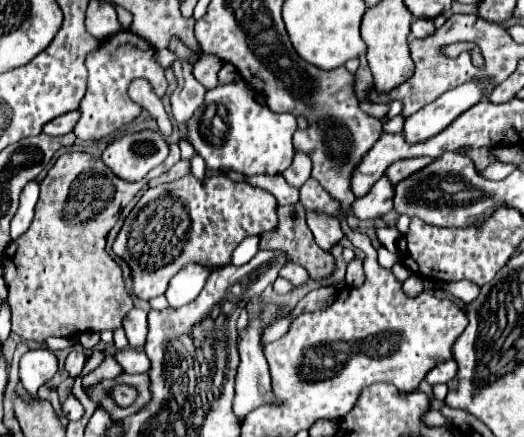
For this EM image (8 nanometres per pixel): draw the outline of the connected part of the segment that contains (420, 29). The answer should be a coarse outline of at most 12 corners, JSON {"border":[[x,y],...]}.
{"border":[[414,19],[412,37],[434,33],[432,19]]}

